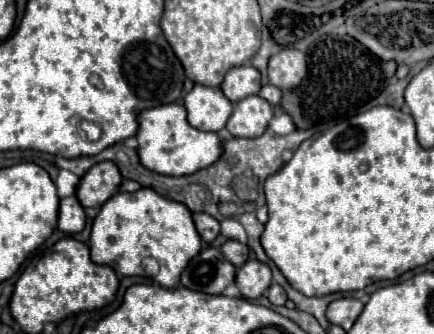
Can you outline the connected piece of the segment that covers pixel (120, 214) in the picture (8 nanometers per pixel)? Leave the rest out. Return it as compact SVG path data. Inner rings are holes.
M139 189L135 193L115 193L99 211L99 215L93 221L93 231L91 231L91 239L89 239L89 249L91 249L91 257L93 261L101 263L101 265L109 265L113 267L119 275L143 275L143 267L141 261L145 257L155 257L159 261L159 273L153 277L161 287L175 287L183 269L187 267L187 263L203 249L203 239L197 233L197 227L193 223L193 213L177 201L165 199L159 193L155 193L153 189Z

